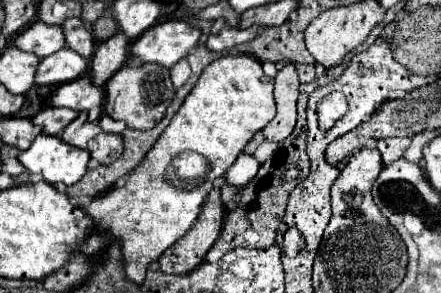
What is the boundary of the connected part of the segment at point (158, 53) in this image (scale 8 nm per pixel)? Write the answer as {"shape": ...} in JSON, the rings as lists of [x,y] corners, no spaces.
{"shape":[[[168,20],[146,30],[134,44],[132,54],[142,62],[156,62],[172,68],[200,40],[202,32],[184,20]]]}

